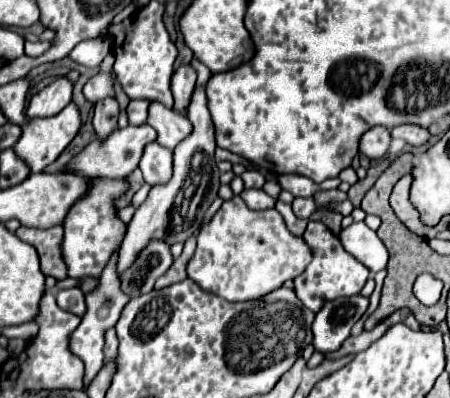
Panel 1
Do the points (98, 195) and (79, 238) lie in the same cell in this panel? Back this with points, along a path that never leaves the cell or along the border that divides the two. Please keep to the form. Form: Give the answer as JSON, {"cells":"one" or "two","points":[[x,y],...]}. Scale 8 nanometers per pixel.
{"cells":"one","points":[[86,208],[83,237]]}

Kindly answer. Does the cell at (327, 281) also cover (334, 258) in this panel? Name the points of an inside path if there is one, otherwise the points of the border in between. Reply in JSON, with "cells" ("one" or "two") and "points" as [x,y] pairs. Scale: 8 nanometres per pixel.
{"cells":"one","points":[[334,270]]}

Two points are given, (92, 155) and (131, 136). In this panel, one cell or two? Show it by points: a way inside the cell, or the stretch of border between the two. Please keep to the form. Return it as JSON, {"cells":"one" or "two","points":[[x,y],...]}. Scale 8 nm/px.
{"cells":"one","points":[[113,156]]}

